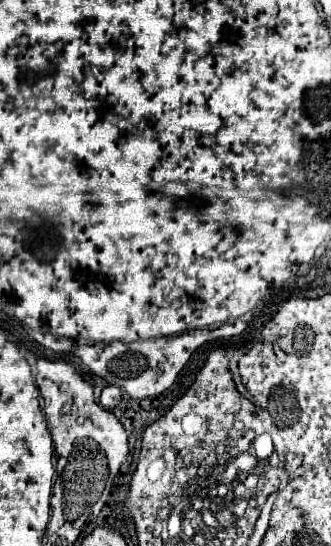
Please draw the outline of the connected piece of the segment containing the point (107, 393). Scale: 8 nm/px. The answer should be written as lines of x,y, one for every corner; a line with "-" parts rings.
108,385
102,389
102,395
100,395
100,403
102,407
106,409
114,409
118,403
120,403
120,389
116,385

